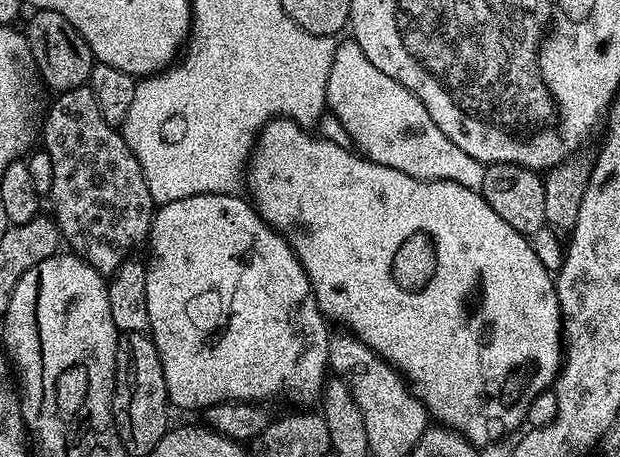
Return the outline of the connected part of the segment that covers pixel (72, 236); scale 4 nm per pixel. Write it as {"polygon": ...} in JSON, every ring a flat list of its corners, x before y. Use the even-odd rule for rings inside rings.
{"polygon":[[89,84,64,91,53,99,46,122,40,125,40,141,52,159,52,187,48,200,54,208,54,222,58,224,69,252,84,258,97,273,113,275,128,257,129,249,149,238,150,224,156,212,154,200,136,155,132,155,121,132,100,115,100,107]]}

